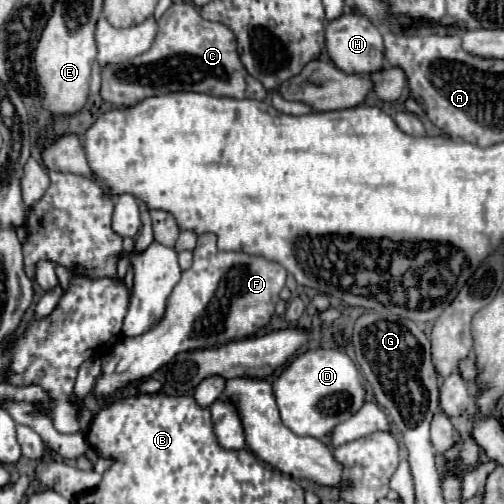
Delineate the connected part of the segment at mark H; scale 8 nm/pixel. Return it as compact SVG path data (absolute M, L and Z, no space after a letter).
M342 14L326 26L326 48L338 70L346 74L370 74L384 68L382 32L360 14Z

